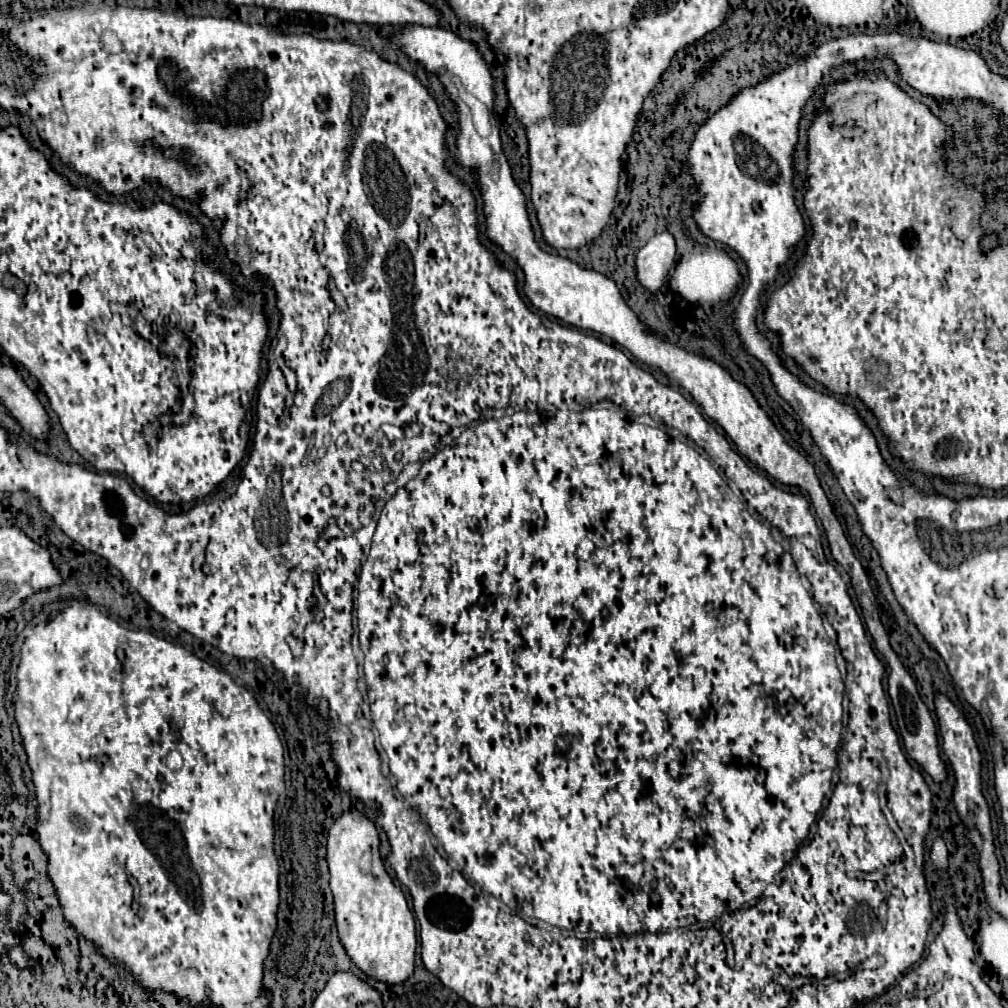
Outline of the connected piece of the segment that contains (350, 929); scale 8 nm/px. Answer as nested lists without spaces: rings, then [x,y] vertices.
[[[348,811],[342,813],[330,833],[328,833],[328,855],[326,855],[328,867],[330,867],[330,889],[334,895],[334,911],[336,911],[336,925],[342,945],[346,947],[346,953],[350,959],[370,977],[384,981],[388,985],[406,981],[414,971],[414,957],[416,957],[416,923],[414,915],[408,907],[404,891],[394,885],[392,877],[388,875],[384,867],[384,859],[380,855],[380,835],[376,825],[362,815],[360,811]]]

